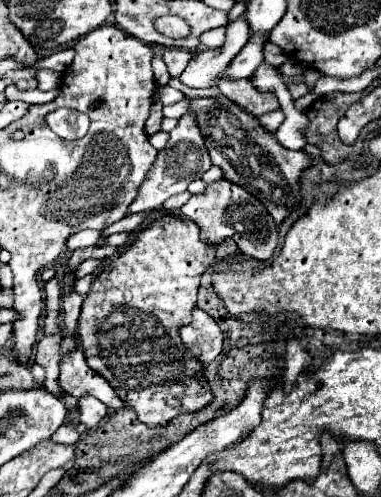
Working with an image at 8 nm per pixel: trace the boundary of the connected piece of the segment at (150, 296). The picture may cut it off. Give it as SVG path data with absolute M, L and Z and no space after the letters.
M175 215L155 219L147 229L139 229L135 233L135 241L121 251L121 283L117 283L115 289L91 289L83 301L79 337L87 363L107 379L123 403L127 403L145 425L165 425L175 415L199 411L207 401L211 401L211 391L207 389L207 381L201 373L203 367L179 341L177 327L191 323L199 275L203 275L217 259L229 255L215 247L217 245L207 245L199 239L199 227L189 219L179 219Z

